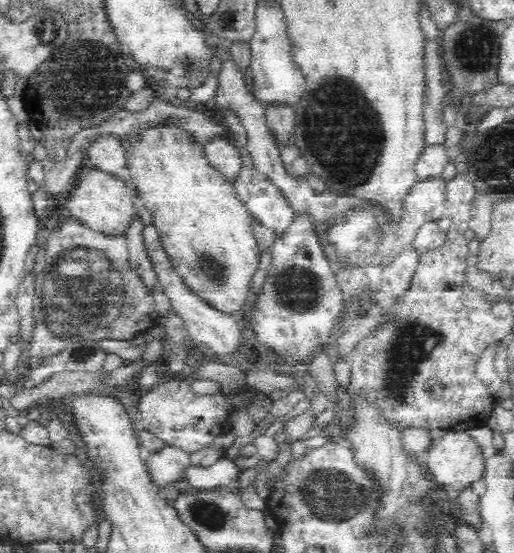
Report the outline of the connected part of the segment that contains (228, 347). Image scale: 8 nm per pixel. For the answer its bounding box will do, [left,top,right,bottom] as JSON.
[144,224,244,361]

